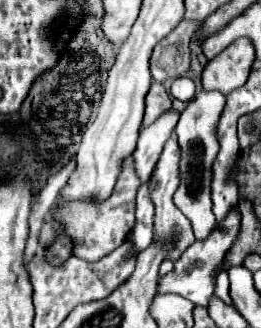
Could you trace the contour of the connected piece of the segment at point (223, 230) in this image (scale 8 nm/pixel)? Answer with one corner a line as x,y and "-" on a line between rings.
231,208
227,212
227,216
221,222
215,224
213,232
205,240
195,240
179,256
179,260
175,260
173,270
169,274
157,278
157,294
173,292
173,294
179,294
183,298
189,298
197,306
207,306
209,298
213,296
213,288
215,288
213,280
223,270
223,260
225,260
227,252
231,250
231,246
237,242
239,228
241,228
241,214
239,214
237,208

